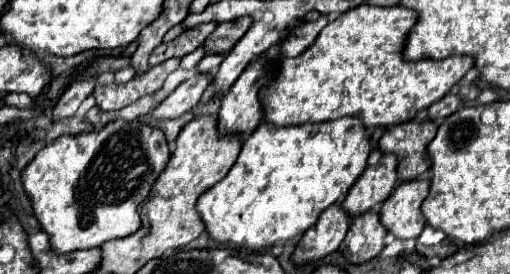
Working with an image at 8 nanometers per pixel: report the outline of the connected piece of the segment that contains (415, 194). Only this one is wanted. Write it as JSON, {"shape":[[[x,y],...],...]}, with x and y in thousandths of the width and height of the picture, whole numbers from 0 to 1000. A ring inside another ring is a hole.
{"shape":[[[843,646],[784,668],[745,763],[749,821],[780,872],[816,872],[835,828],[824,770],[827,734],[839,719]]]}

